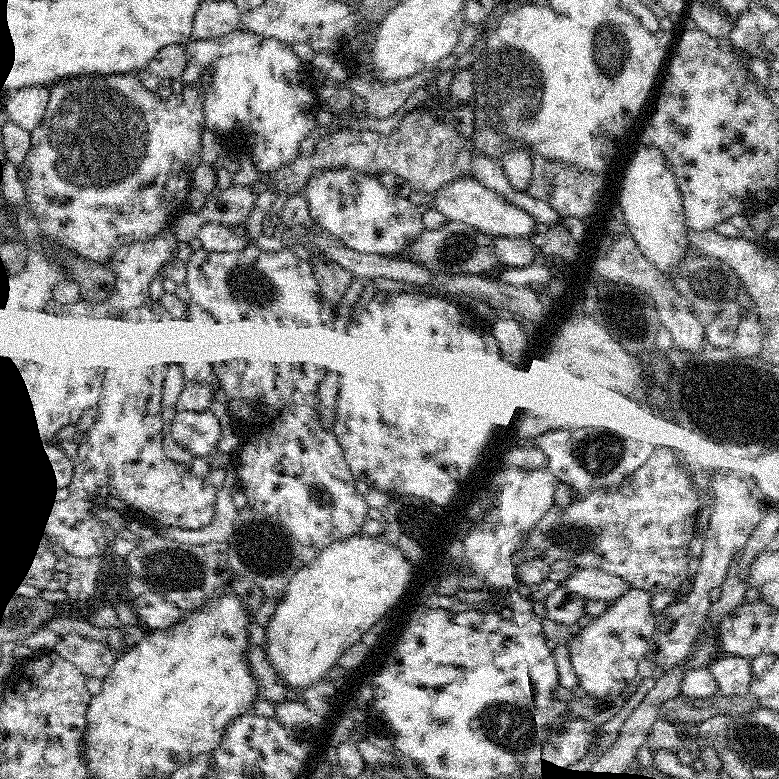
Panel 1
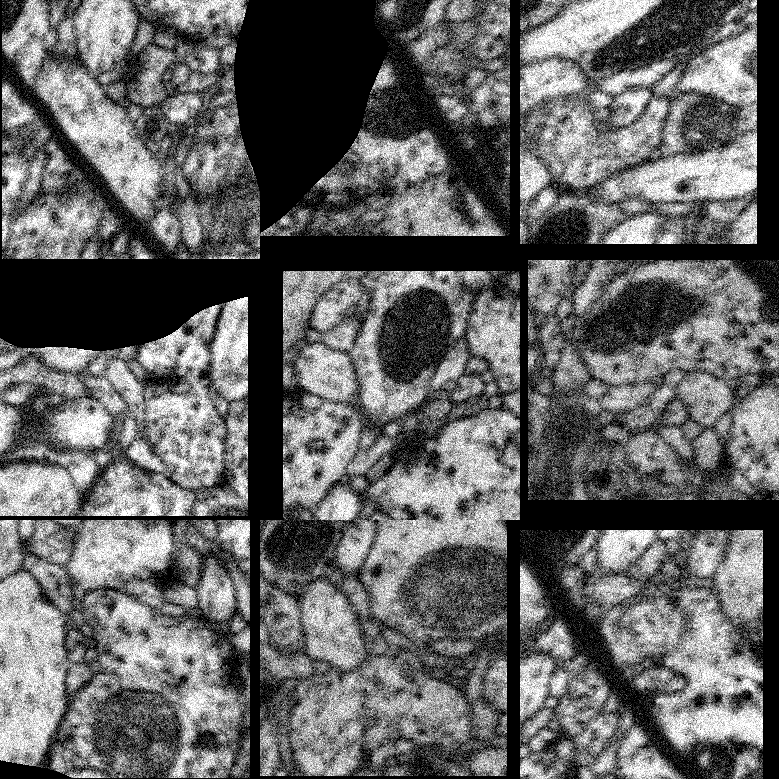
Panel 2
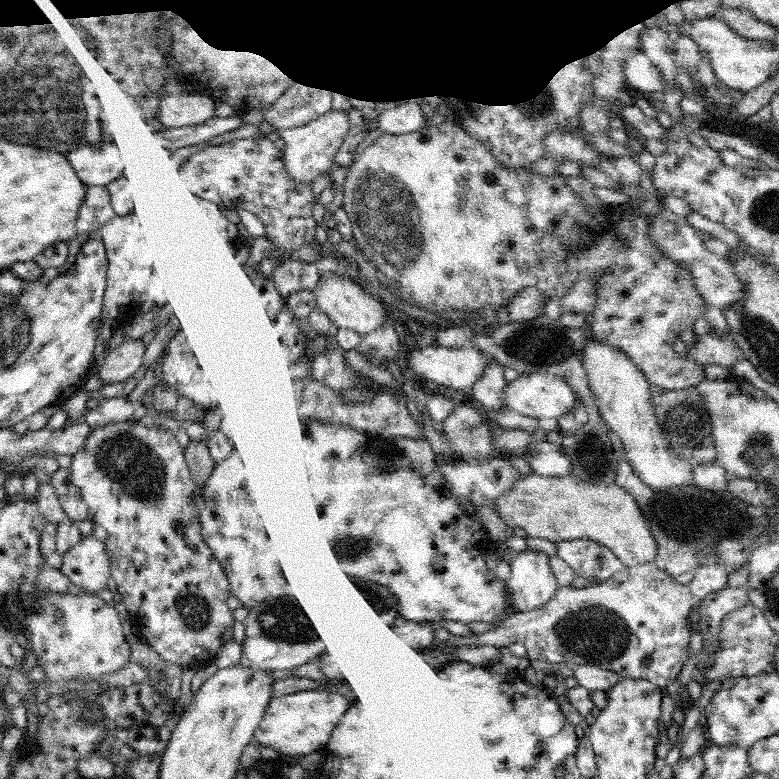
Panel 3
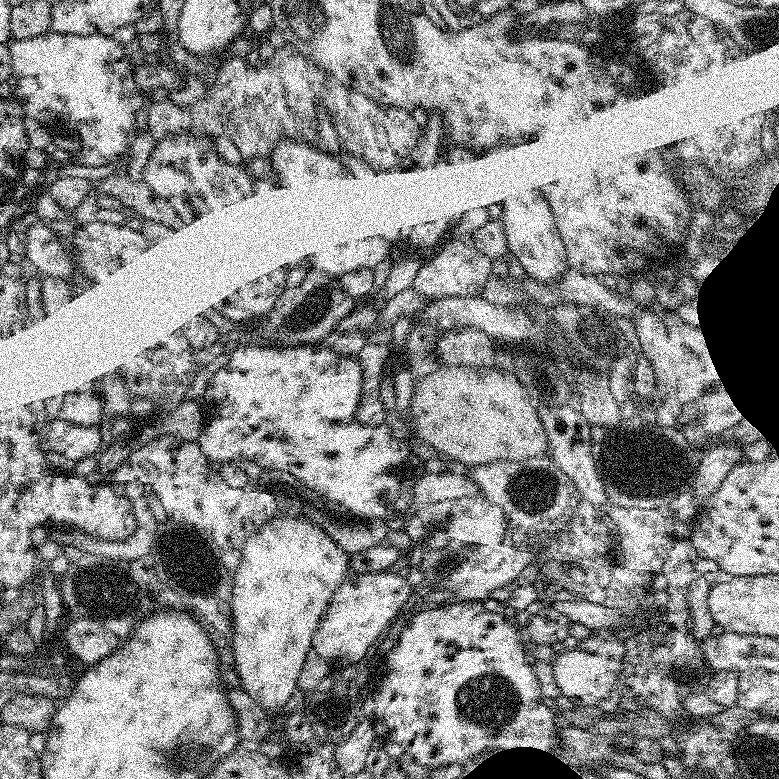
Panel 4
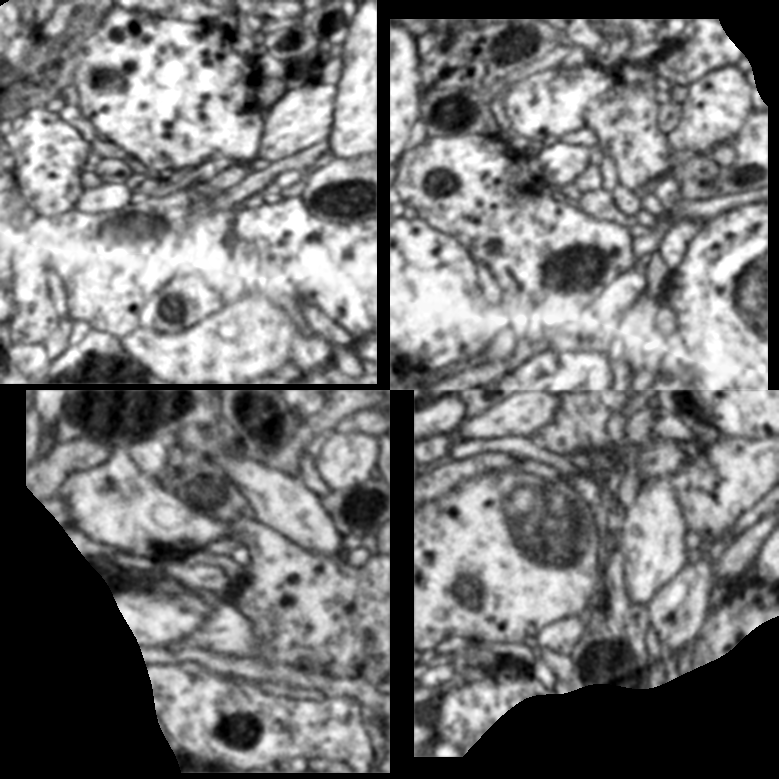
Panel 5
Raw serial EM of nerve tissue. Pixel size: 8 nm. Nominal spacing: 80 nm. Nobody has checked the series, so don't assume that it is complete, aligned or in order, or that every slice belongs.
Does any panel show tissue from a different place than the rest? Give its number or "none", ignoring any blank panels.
none

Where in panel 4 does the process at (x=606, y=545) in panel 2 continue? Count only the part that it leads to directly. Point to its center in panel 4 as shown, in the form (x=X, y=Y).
(x=458, y=270)

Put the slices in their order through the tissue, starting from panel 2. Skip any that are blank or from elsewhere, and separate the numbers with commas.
2, 3, 5, 1, 4

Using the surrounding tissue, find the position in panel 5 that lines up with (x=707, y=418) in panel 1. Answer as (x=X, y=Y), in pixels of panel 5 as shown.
(x=103, y=366)

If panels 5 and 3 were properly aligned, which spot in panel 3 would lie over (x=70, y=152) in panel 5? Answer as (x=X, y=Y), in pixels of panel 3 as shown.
(x=611, y=738)

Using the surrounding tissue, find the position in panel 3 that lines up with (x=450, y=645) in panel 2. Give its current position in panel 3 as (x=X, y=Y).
(x=342, y=228)

